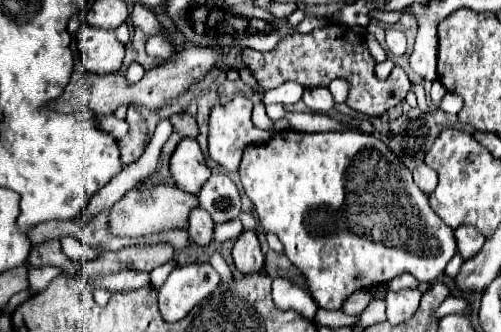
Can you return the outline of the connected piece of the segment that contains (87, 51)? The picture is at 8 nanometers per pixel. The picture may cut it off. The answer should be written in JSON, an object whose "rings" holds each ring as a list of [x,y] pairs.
{"rings":[[[81,26],[75,34],[75,40],[81,64],[87,72],[109,74],[121,68],[125,48],[115,38],[113,30]]]}

